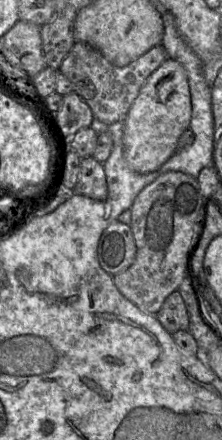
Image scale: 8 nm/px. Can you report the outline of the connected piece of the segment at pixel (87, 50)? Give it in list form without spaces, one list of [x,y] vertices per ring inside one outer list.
[[[76,41],[62,61],[58,72],[71,81],[73,92],[77,93],[90,107],[94,118],[105,124],[112,124],[123,121],[149,75],[167,58],[169,56],[164,47],[157,45],[127,66],[117,67],[95,47]]]

